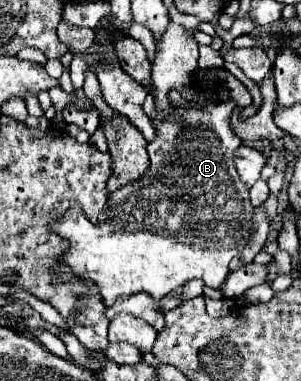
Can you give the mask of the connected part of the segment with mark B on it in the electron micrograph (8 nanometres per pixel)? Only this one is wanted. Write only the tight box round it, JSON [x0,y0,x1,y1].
[51,24,251,308]

